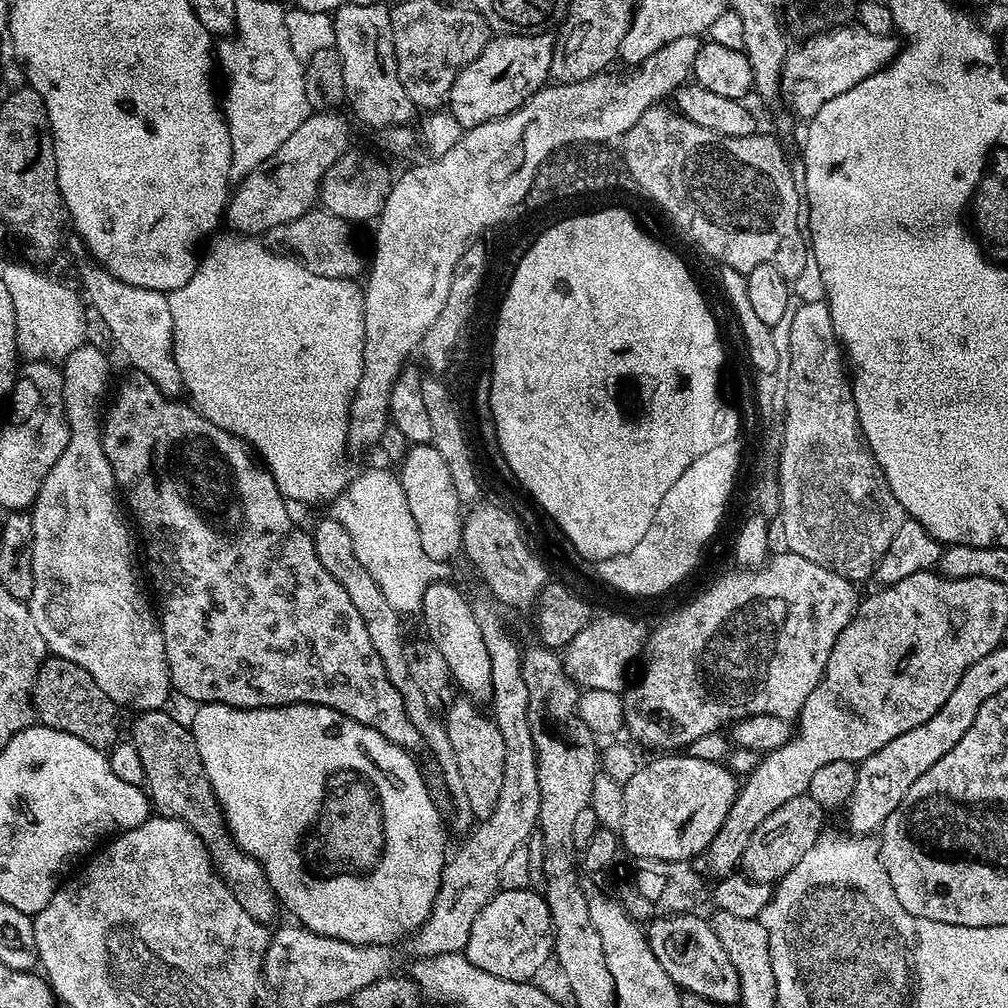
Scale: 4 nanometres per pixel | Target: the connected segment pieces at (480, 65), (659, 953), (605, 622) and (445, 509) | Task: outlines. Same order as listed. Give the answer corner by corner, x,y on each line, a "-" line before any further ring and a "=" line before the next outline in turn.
551,35
506,36
489,39
488,45
466,66
448,95
447,111
467,130
488,120
498,119
519,110
546,84
551,70
554,40
=
696,915
668,916
647,925
646,935
654,950
654,958
662,962
662,970
670,974
677,988
718,1002
721,1006
735,1005
740,999
738,970
734,970
734,962
730,962
726,950
722,950
722,942
718,942
718,934
714,934
711,923
=
608,612
605,616
593,615
588,625
574,634
568,647
563,649
562,659
566,674
581,689
593,688
619,693
629,683
628,667
636,659
636,663
641,659
645,648
646,628
644,632
638,621
620,612
=
413,444
398,464
398,477
406,494
406,503
418,530
422,550
430,558
452,562
462,552
464,542
465,513
460,512
462,501
458,490
454,490
454,478
442,459
442,454
431,444

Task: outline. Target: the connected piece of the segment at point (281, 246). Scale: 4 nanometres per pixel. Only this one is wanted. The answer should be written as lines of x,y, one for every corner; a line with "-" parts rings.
311,210
302,214
302,218
294,218
294,222
286,222
282,226
274,226
266,233
266,240
281,256
291,256
303,268
318,274
322,278
338,278
339,280
356,280
365,271
366,256
360,253
356,240
352,237
349,221
331,216
323,210

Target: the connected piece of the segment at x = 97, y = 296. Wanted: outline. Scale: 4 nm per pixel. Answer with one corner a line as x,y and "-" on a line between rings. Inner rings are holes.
87,262
80,268
79,291
87,307
98,310
108,327
111,343
120,347
120,352
133,365
135,371
146,374
158,390
169,398
184,392
182,374
172,353
172,319
168,296
158,290
146,290
142,286
130,286
95,262

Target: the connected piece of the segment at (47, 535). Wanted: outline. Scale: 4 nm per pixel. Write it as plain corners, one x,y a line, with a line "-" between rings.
85,342
62,361
62,398
70,438
66,450
62,450
62,458
58,458
50,474
46,474
46,482
42,482
42,490
38,490
36,503
30,509
33,576
32,595
26,603
51,655
76,663
90,674
116,707
133,708
133,713
139,714
163,709
174,689
158,612
146,588
144,593
140,585
140,576
136,573
138,552
132,549
134,532
126,519
114,472
102,446
102,413
109,395
108,383
112,380
112,364
106,353
104,348

